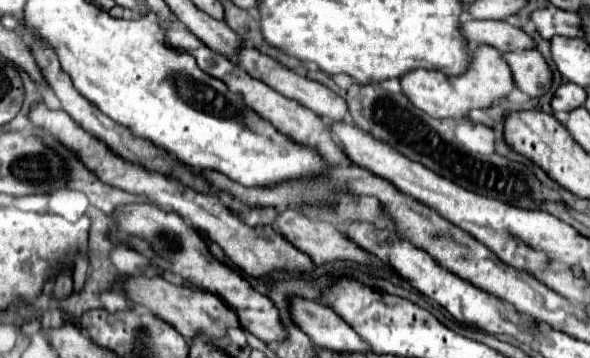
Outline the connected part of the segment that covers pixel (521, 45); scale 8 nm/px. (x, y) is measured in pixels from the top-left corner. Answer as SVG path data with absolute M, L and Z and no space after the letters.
M467 21L461 23L461 33L469 43L477 41L483 45L491 45L501 53L535 47L533 39L525 31L505 21Z

